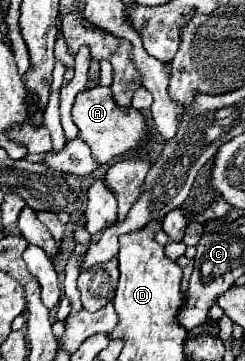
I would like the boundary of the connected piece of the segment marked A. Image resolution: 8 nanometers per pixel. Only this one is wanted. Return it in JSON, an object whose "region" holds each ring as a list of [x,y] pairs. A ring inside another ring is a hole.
{"region":[[[96,86],[80,92],[72,108],[72,120],[80,130],[80,138],[92,148],[92,154],[96,160],[100,160],[100,164],[112,162],[114,158],[136,150],[148,134],[144,116],[132,106],[120,106],[112,96],[110,86]]]}

